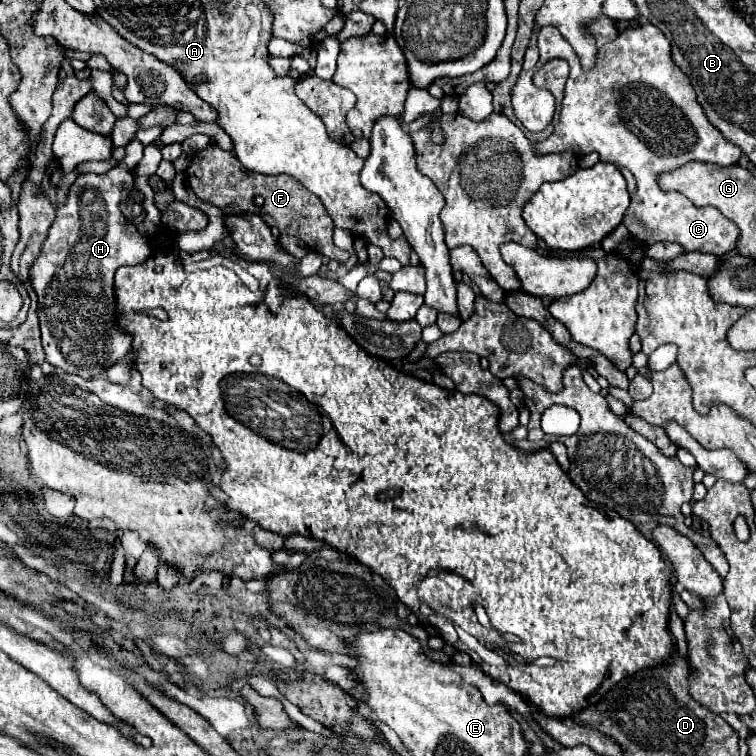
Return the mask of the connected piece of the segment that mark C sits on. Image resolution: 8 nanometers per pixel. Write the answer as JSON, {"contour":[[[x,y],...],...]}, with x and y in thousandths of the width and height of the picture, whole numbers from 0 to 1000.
{"contour":[[[862,30],[831,36],[812,54],[803,57],[791,67],[788,86],[786,91],[778,91],[778,94],[770,91],[767,75],[762,75],[762,67],[757,65],[757,60],[746,54],[743,44],[735,36],[714,38],[712,65],[714,65],[714,78],[706,90],[701,91],[706,97],[712,94],[712,89],[717,89],[725,78],[733,78],[733,75],[749,78],[754,83],[754,102],[749,107],[746,131],[743,131],[743,155],[733,168],[730,181],[714,189],[712,202],[757,200],[762,205],[775,205],[788,200],[794,205],[794,213],[828,221],[841,237],[841,255],[825,287],[825,298],[833,303],[833,311],[839,319],[849,324],[860,324],[868,319],[889,319],[889,321],[899,321],[907,332],[942,335],[947,340],[955,340],[963,332],[968,332],[971,319],[976,316],[976,300],[966,290],[960,290],[955,282],[947,282],[944,274],[918,274],[907,261],[897,261],[897,255],[878,255],[868,242],[868,234],[873,229],[894,224],[913,213],[971,218],[981,205],[979,194],[968,192],[960,181],[955,181],[955,176],[937,160],[929,139],[921,134],[915,110],[902,97],[902,91],[897,91],[897,86],[889,81],[889,60],[878,49],[878,44],[873,44],[873,38]]]}

